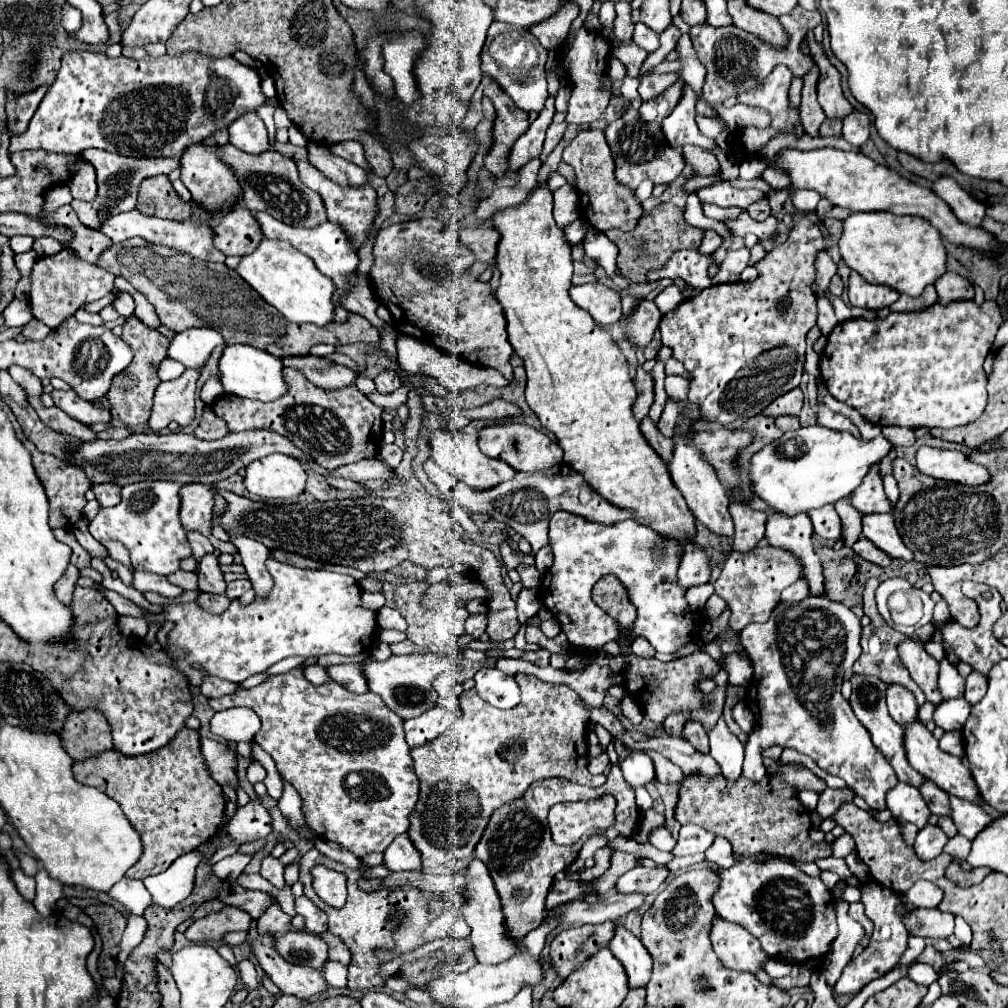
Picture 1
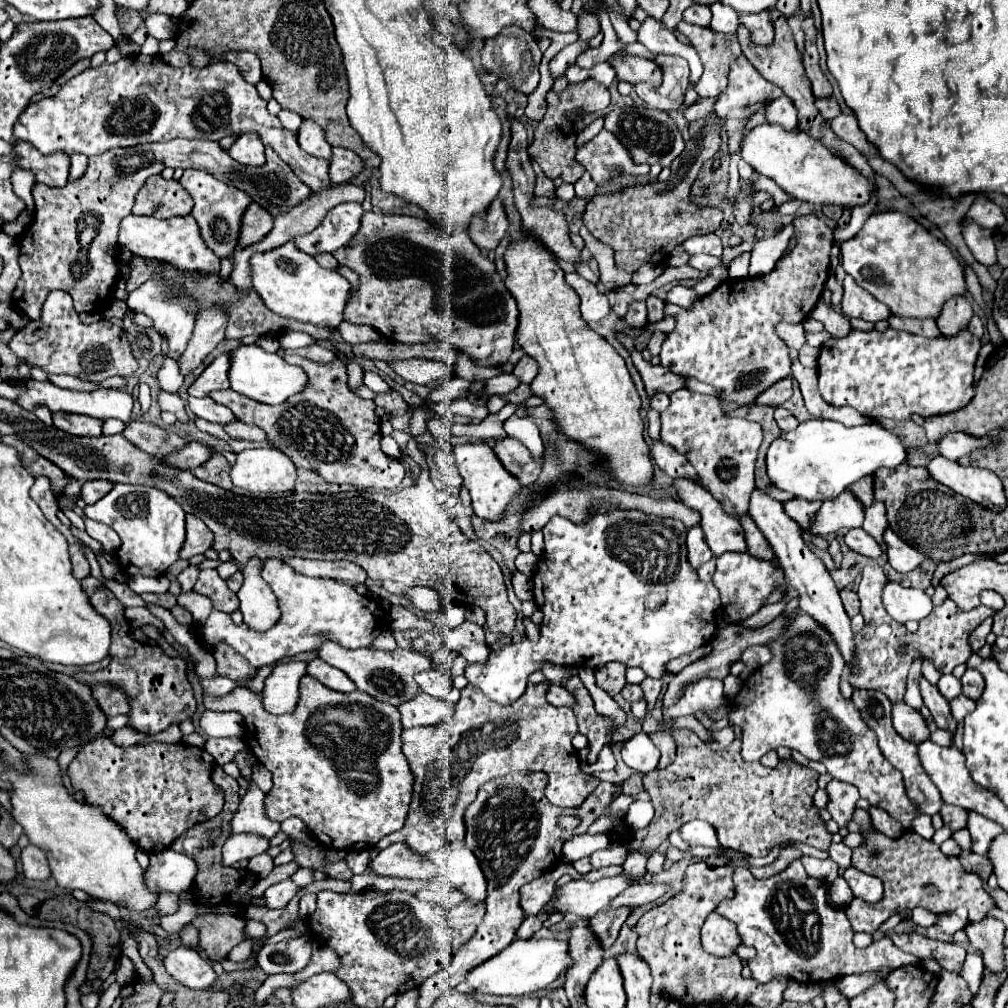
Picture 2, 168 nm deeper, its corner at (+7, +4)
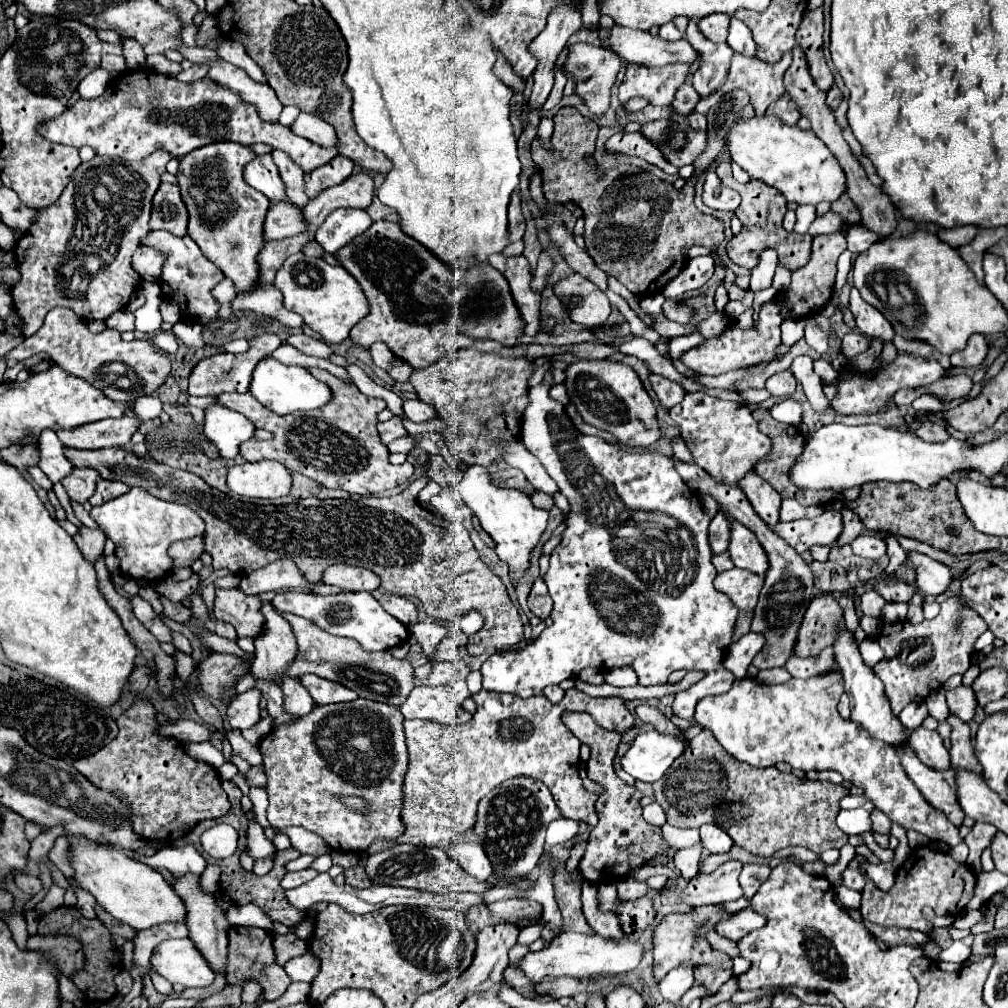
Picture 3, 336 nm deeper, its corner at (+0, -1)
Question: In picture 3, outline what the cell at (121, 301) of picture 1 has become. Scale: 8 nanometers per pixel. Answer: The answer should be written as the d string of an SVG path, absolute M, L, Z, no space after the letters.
M122 309L112 314L110 319L105 321L107 328L116 329L117 331L126 332L135 330L135 317L129 310Z

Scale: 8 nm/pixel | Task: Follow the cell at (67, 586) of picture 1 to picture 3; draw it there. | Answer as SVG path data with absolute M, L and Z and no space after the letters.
M80 527L78 533L74 535L74 541L84 551L84 555L94 563L98 557L102 557L104 543L106 543L106 535L102 531L98 531L98 529Z

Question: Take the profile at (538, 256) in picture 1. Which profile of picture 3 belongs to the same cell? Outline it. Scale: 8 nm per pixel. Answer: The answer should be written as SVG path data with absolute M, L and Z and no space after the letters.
M580 359L578 363L570 363L566 369L566 389L570 401L576 405L582 419L588 425L612 433L622 445L644 449L660 439L662 433L658 427L658 413L654 401L646 393L640 377L632 367L622 365L618 361Z

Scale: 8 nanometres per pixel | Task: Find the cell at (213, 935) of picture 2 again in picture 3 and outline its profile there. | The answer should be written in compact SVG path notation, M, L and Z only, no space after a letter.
M234 927L230 929L230 943L228 943L228 975L226 975L228 983L232 985L244 985L244 981L258 981L262 991L264 991L264 999L266 1001L276 1001L278 997L284 995L284 991L288 989L288 985L292 983L286 975L286 971L276 965L274 961L274 949L272 949L272 937L268 931L264 929L256 929L256 927Z

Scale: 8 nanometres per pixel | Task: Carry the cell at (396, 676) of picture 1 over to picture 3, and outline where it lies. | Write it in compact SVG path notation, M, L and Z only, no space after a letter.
M280 613L292 627L296 639L298 639L298 659L292 663L288 675L298 677L304 673L314 673L318 677L330 679L334 683L342 683L344 687L356 691L360 697L388 703L394 707L400 707L410 691L414 689L414 671L412 665L406 659L394 659L388 651L378 651L378 653L368 653L364 651L354 639L346 637L336 637L330 635L328 631L322 631L318 625L310 623L308 619L296 617L292 613Z

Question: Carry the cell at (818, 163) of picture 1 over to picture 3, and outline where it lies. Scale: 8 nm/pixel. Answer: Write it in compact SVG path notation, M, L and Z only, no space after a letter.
M762 115L762 117L740 117L732 129L728 131L724 145L734 163L738 163L752 179L760 179L766 185L778 189L786 201L796 205L818 205L820 201L836 201L846 191L846 177L834 155L828 147L812 133L800 127L790 127L782 123L776 115Z

